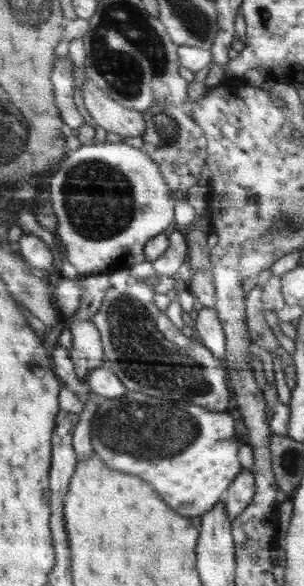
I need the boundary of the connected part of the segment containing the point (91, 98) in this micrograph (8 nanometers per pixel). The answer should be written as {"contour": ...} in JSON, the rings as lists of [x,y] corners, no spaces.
{"contour":[[[87,76],[83,79],[81,86],[81,98],[83,98],[85,110],[107,133],[113,132],[122,137],[142,137],[145,132],[146,124],[142,113],[116,103]]]}

